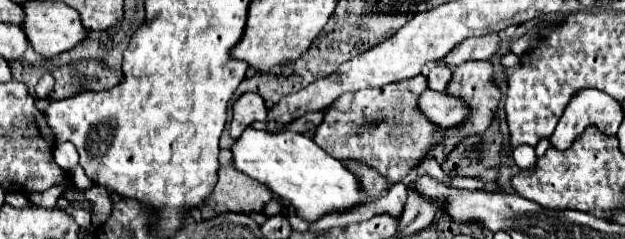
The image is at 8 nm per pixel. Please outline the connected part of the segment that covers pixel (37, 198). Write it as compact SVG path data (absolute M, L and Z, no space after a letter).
M52 187L52 191L44 191L44 195L28 195L32 197L32 203L44 207L44 209L54 209L56 201L60 197L60 191L56 191L56 187Z

